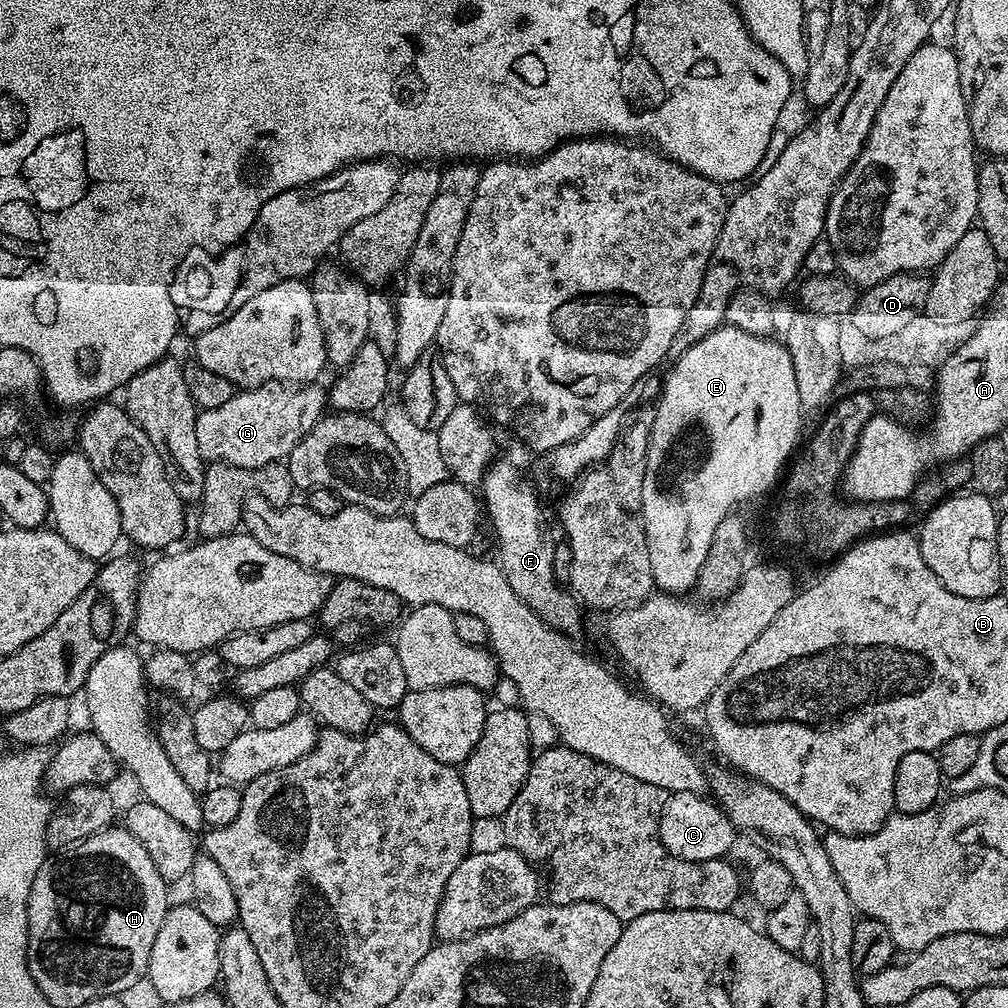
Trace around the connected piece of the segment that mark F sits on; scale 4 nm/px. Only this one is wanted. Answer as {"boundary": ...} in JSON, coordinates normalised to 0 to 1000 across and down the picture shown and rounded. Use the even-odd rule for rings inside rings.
{"boundary":[[[493,455],[480,469],[478,500],[482,510],[488,514],[492,534],[496,538],[494,559],[500,564],[506,585],[514,589],[526,606],[532,608],[540,618],[564,633],[575,627],[574,594],[563,582],[556,583],[552,576],[552,540],[544,536],[540,520],[536,517],[536,500],[528,484],[516,473],[516,468],[504,456]]]}

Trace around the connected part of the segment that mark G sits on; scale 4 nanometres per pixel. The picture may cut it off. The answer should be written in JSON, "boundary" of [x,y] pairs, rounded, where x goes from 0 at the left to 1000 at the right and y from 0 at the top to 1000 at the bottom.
{"boundary":[[[281,379],[258,381],[255,385],[235,388],[234,393],[221,403],[201,406],[194,414],[196,446],[202,451],[203,457],[229,460],[232,464],[259,464],[281,457],[322,412],[323,389],[320,384],[313,384],[317,383],[310,379],[301,383],[287,383]]]}

